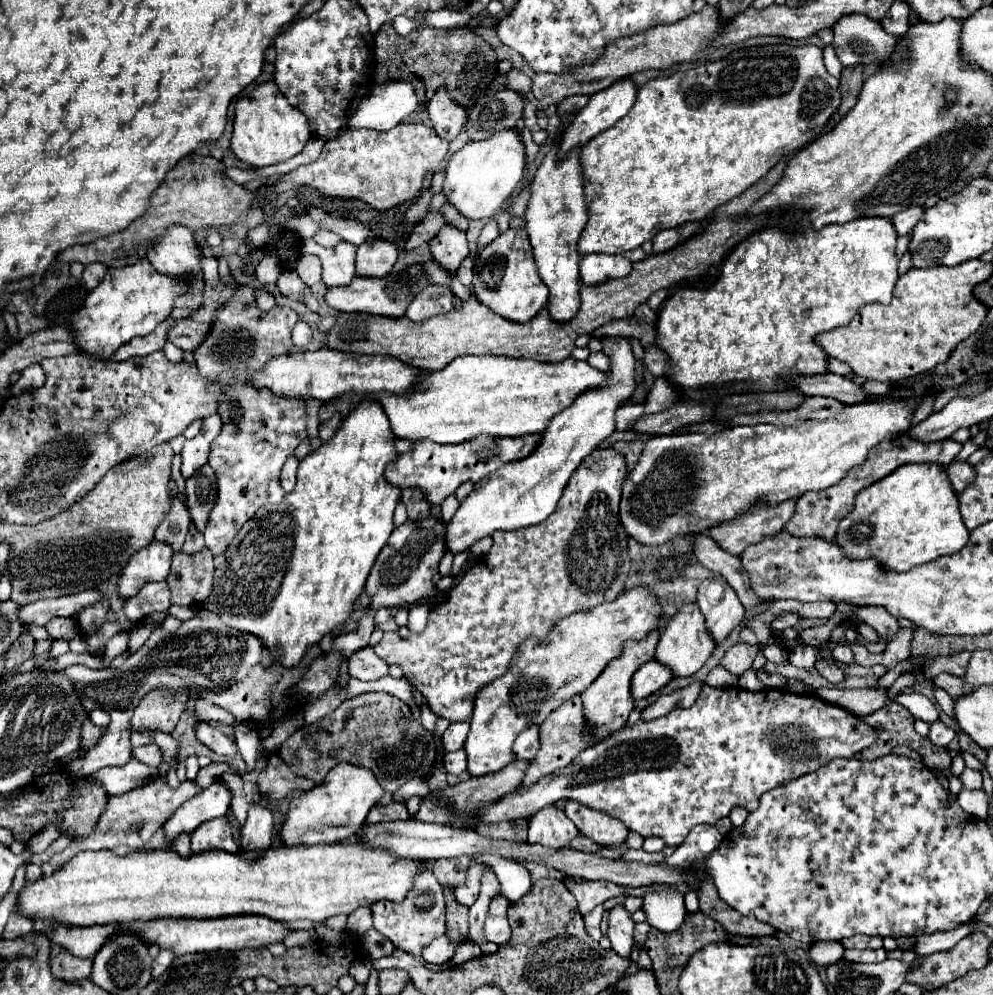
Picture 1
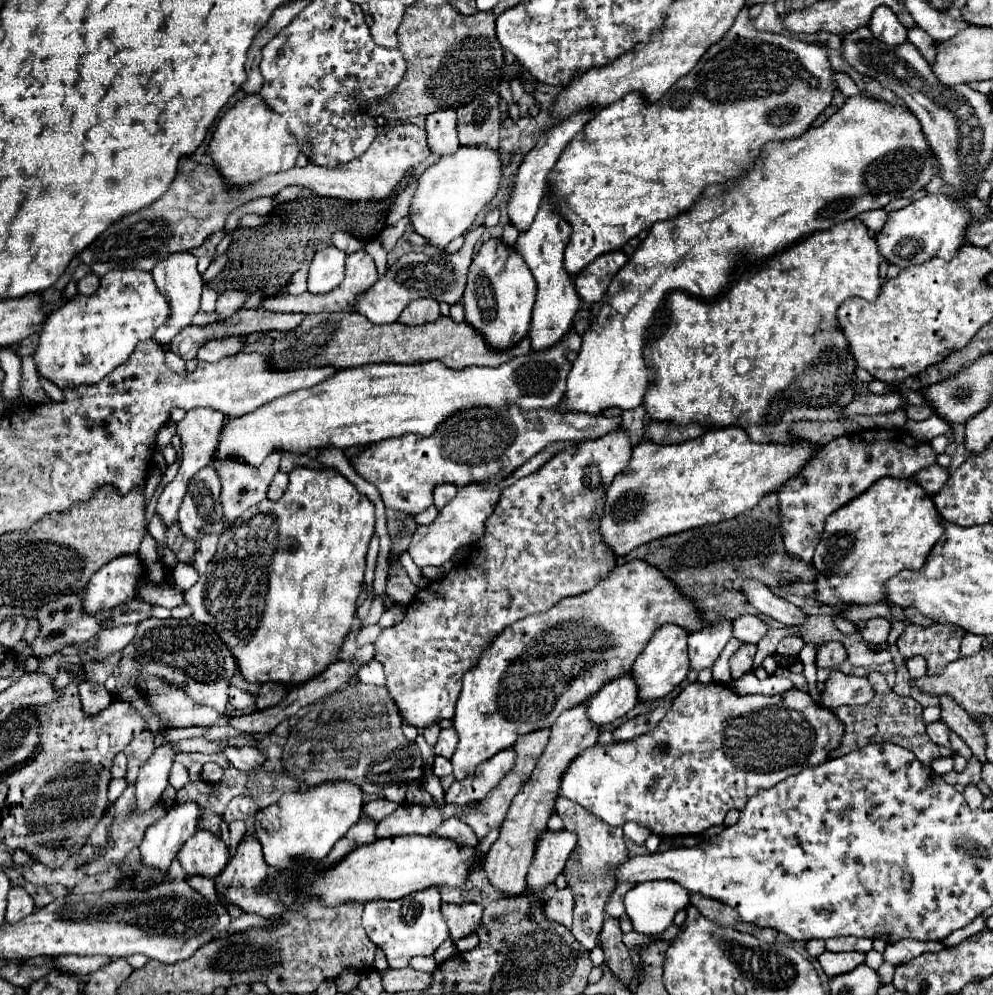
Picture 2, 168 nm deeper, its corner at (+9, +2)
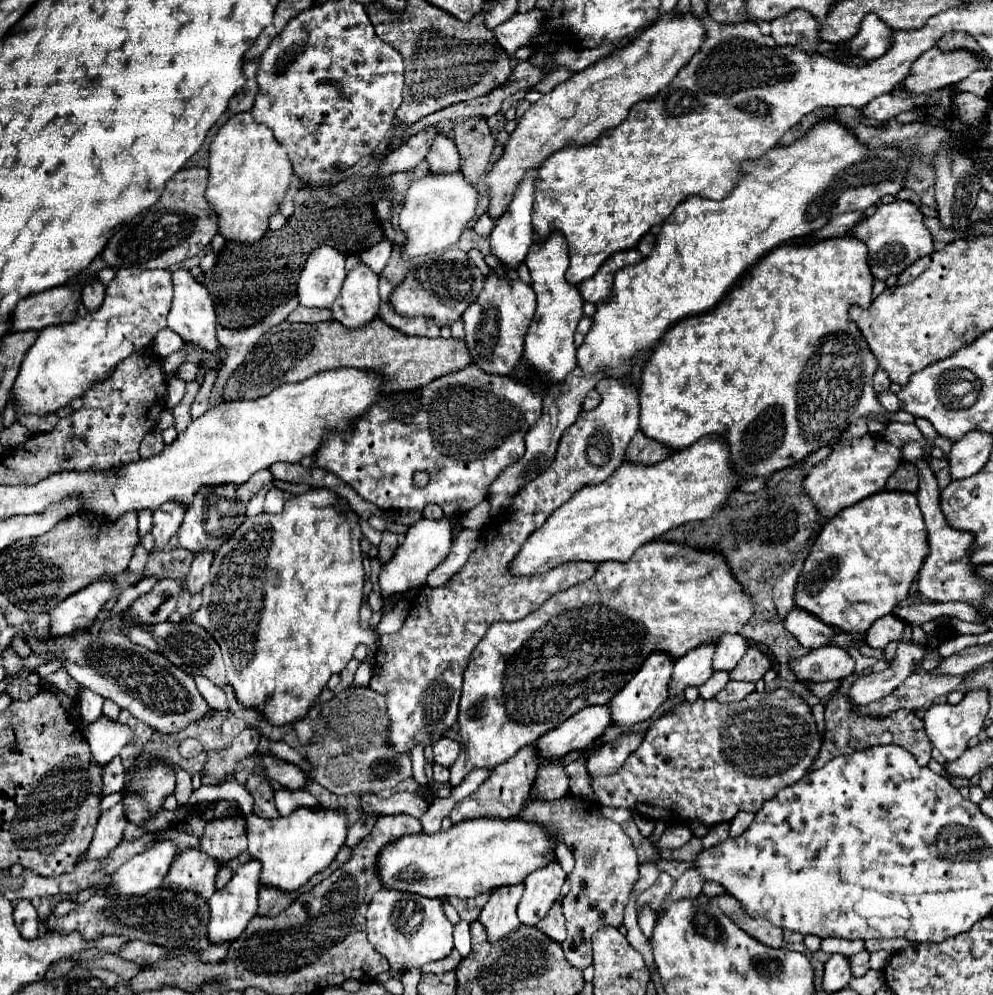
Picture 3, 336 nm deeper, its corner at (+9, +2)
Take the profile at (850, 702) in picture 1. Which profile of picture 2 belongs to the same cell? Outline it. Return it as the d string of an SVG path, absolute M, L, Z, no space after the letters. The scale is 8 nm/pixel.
M950 731L950 745L952 745L952 751L958 753L960 757L964 757L964 759L968 759L968 757L972 755L970 747L968 747L968 745L964 743L964 739L962 739L960 735L956 735L954 731Z

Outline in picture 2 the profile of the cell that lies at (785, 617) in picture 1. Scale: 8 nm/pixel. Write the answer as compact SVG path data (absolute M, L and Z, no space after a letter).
M742 615L734 621L734 637L742 643L758 643L768 629L770 625L756 615Z

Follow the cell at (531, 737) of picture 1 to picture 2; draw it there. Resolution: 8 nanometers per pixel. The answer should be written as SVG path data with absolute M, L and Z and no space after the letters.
M514 747L504 749L502 753L498 753L498 757L492 757L490 761L482 761L482 765L478 765L472 777L452 783L452 787L446 791L446 801L448 803L482 801L482 797L486 797L486 793L494 789L494 785L498 785L498 781L510 771L510 767L514 767L514 761L516 761Z

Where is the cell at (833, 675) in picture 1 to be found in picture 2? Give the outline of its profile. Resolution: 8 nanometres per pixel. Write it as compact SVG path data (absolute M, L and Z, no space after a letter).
M830 671L820 693L820 703L826 709L836 709L840 705L864 705L874 697L874 691L866 675L844 675L842 671Z

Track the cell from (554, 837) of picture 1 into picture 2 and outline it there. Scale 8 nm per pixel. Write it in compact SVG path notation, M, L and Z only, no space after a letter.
M542 829L538 833L538 845L534 849L534 861L528 869L528 885L532 893L542 891L548 883L556 879L556 875L564 869L568 853L574 849L576 837L568 829L552 831Z

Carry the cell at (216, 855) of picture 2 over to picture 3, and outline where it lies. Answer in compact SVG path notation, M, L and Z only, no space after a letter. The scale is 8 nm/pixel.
M190 849L176 857L170 865L170 873L166 873L160 887L170 891L194 891L204 899L210 899L216 891L214 879L220 871L218 863L198 849Z

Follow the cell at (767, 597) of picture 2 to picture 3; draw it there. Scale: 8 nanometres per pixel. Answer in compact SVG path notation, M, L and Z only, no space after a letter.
M792 609L790 617L786 617L784 627L800 641L802 647L806 649L820 649L826 645L832 645L834 631L832 627L824 625L818 617L802 611L802 609Z

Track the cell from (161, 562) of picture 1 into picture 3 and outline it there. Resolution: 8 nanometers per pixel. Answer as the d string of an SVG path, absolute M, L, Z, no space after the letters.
M110 577L96 581L94 585L74 593L74 597L68 597L58 605L58 609L50 611L50 635L60 637L66 633L72 633L72 629L84 629L94 623L98 611L102 605L110 599L110 595L116 591L116 585Z

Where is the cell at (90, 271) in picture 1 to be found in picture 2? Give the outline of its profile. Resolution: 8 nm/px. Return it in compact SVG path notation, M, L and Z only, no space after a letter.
M88 273L84 279L78 281L78 291L82 295L92 295L98 289L98 285L100 285L100 277L94 273Z

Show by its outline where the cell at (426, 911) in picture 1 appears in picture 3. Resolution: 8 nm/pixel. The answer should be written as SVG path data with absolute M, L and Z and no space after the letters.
M380 889L368 905L368 941L374 949L390 961L390 969L408 971L432 961L440 961L454 949L452 929L442 911L442 899L426 899L416 893L402 893L396 889Z

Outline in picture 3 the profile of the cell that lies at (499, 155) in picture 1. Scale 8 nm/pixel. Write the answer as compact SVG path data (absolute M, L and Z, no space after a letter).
M460 171L442 175L428 173L422 179L414 181L406 191L406 201L400 211L400 229L406 233L402 259L412 259L452 247L468 221L476 217L476 205L478 191L466 183Z

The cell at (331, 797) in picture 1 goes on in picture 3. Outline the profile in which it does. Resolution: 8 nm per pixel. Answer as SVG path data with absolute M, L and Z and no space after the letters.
M298 807L288 817L260 819L248 815L248 853L252 859L262 863L260 881L266 887L274 887L282 893L294 893L310 877L322 873L338 855L346 841L346 813L328 809L308 809Z

